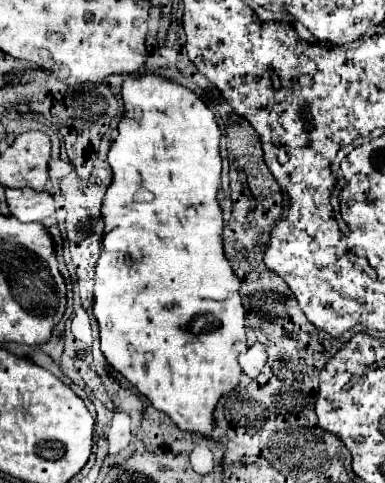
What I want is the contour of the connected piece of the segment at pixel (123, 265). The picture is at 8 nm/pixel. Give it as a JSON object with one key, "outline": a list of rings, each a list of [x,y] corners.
{"outline":[[[140,74],[140,76],[128,78],[122,84],[122,98],[124,98],[126,112],[118,124],[120,134],[112,142],[110,152],[108,152],[108,164],[112,166],[114,178],[104,194],[104,204],[102,204],[104,224],[114,226],[114,228],[104,234],[102,252],[100,252],[100,258],[96,264],[96,286],[94,286],[94,316],[100,324],[102,352],[108,360],[108,364],[116,372],[120,372],[142,396],[146,396],[156,410],[168,414],[180,430],[210,436],[212,430],[216,428],[216,418],[214,418],[216,404],[226,392],[234,390],[240,384],[242,370],[238,364],[238,356],[248,350],[246,328],[244,328],[244,308],[242,308],[242,298],[238,294],[240,278],[234,274],[234,270],[222,250],[222,224],[224,224],[224,220],[222,220],[222,210],[218,204],[220,170],[222,170],[218,144],[220,144],[222,134],[220,134],[220,128],[218,128],[210,108],[196,94],[192,94],[188,88],[184,88],[164,76]]]}

